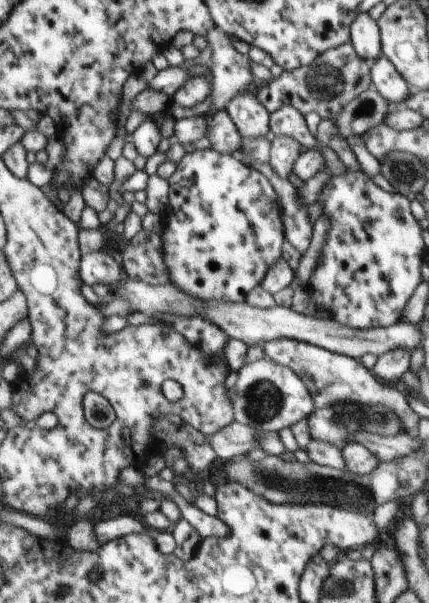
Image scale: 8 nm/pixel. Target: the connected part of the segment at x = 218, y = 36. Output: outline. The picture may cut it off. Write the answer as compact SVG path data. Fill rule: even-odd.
M219 28L207 33L207 45L211 47L211 108L226 110L231 99L239 93L253 90L253 75L249 65L253 63L248 54L237 52L230 37Z

